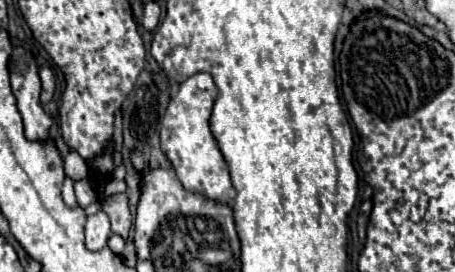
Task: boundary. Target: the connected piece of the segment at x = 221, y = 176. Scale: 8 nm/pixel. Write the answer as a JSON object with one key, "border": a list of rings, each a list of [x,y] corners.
{"border":[[[195,73],[193,77],[183,81],[179,85],[177,95],[173,95],[169,101],[161,129],[161,147],[185,189],[197,191],[219,203],[231,203],[235,199],[235,187],[231,183],[229,165],[223,153],[219,151],[217,141],[209,127],[215,95],[217,95],[217,85],[209,73]]]}

